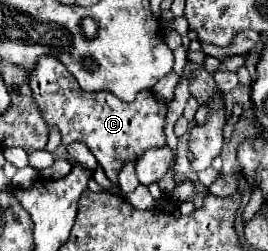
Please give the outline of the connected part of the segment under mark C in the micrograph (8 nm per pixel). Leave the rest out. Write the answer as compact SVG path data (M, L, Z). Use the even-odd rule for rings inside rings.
M42 56L34 70L30 70L30 90L32 98L50 128L58 128L62 134L62 144L70 146L72 142L84 142L98 164L104 168L106 176L116 182L116 174L126 160L140 158L152 146L164 146L164 116L166 104L158 102L150 90L140 92L134 102L124 102L110 92L86 92L78 88L78 82L66 66L54 56Z

